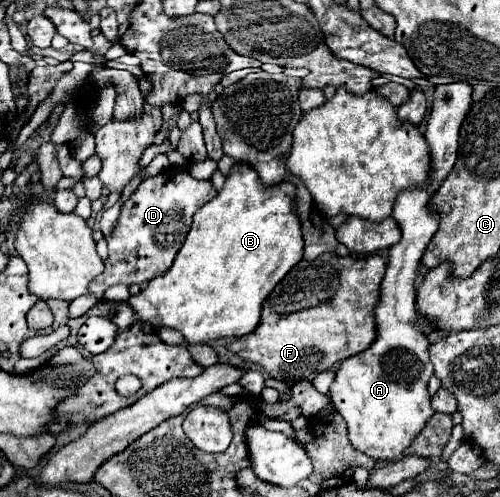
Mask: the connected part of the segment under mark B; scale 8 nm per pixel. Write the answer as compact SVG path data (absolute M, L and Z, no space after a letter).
M235 163L227 175L225 187L193 217L193 225L171 269L151 279L145 289L127 299L127 305L133 309L139 323L155 329L175 329L185 337L187 345L205 345L225 337L245 337L259 325L267 295L287 275L287 271L301 261L301 257L303 237L295 213L295 187L291 183L265 187L253 169Z

